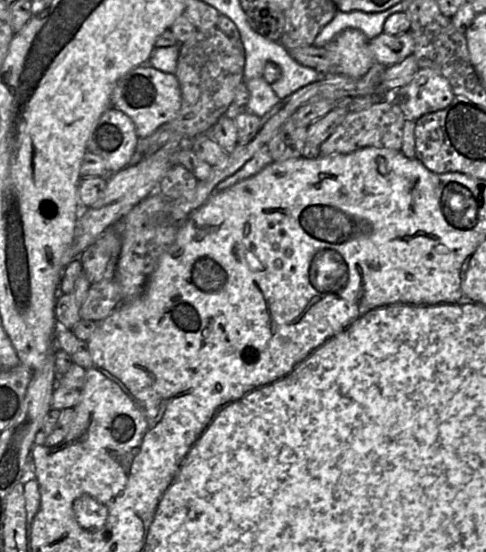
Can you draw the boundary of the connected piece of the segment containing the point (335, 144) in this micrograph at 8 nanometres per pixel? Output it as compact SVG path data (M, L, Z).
M381 100L367 109L349 112L335 131L319 146L319 156L348 154L366 147L399 151L406 119L395 101Z

